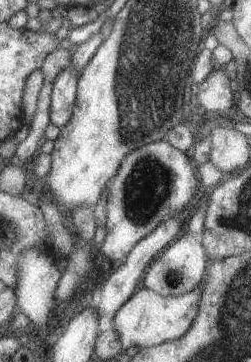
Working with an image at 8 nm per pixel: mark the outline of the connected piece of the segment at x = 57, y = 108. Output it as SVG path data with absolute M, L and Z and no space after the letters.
M71 64L58 77L53 85L51 110L48 113L49 122L59 129L66 127L73 118L77 104L80 76Z

